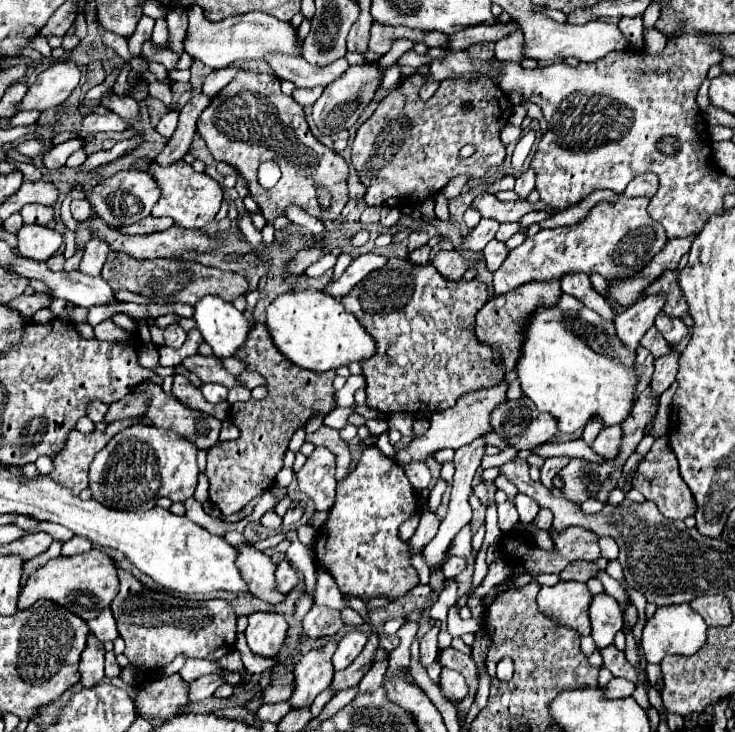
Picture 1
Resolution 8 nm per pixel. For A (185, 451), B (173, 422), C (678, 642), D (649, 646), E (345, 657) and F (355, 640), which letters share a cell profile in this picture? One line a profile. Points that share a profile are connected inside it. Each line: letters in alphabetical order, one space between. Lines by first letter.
A
B
C D
E F

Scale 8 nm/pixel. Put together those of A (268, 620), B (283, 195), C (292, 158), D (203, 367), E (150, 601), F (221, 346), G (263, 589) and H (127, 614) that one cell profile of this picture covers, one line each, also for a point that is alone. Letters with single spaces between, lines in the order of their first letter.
A
B C
D
E H
F
G

